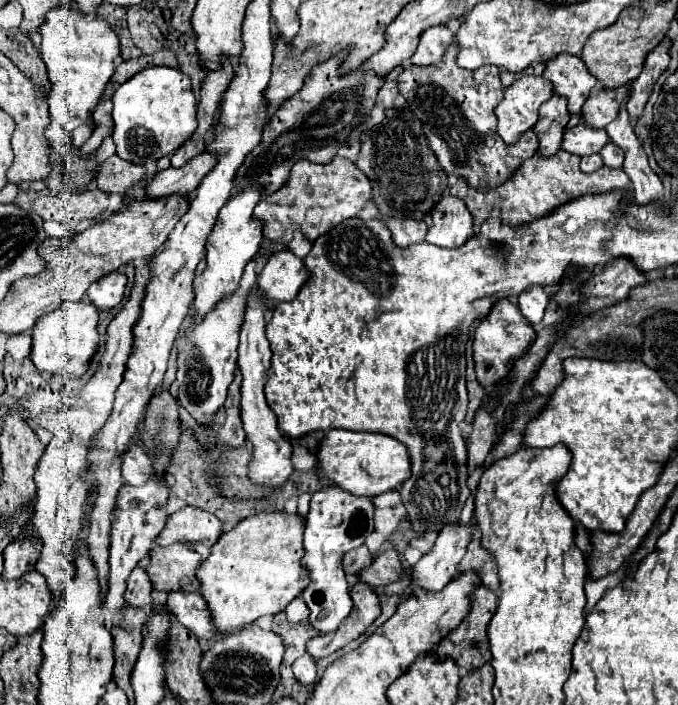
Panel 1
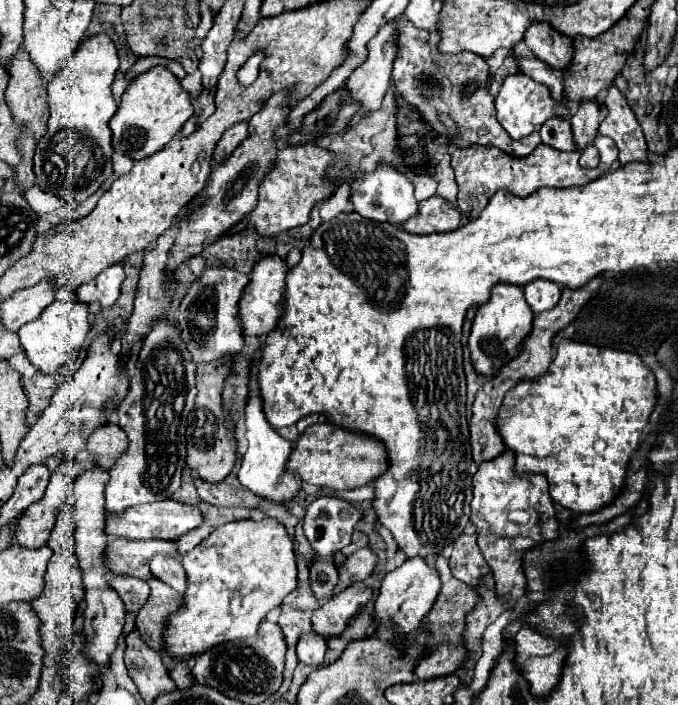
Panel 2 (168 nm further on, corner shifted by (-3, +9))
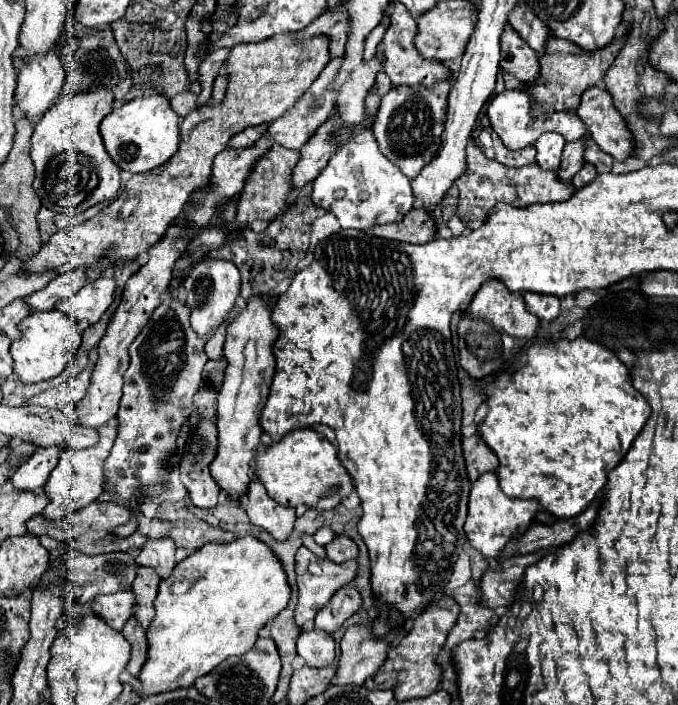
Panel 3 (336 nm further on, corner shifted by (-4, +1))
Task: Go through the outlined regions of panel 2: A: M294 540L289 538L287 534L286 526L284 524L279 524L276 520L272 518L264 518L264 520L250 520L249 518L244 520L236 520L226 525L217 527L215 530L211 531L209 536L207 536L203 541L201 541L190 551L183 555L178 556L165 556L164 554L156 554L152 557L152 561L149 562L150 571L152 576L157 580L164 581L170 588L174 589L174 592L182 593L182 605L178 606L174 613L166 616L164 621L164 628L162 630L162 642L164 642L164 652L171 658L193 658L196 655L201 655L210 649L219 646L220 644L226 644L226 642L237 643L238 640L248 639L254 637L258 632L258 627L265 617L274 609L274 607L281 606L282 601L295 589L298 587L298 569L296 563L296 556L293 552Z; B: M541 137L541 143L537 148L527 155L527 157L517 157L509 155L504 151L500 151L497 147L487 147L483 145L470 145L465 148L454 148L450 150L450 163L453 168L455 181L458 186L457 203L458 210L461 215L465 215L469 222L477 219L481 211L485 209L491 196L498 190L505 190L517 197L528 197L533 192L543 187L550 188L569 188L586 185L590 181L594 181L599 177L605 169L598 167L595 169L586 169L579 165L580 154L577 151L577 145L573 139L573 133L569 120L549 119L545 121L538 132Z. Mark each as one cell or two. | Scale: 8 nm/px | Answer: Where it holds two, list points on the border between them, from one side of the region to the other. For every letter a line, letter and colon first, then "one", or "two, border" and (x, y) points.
A: two, border (181, 555), (181, 566), (184, 570), (186, 582), (182, 594)
B: two, border (541, 143), (551, 146), (556, 150), (576, 151)

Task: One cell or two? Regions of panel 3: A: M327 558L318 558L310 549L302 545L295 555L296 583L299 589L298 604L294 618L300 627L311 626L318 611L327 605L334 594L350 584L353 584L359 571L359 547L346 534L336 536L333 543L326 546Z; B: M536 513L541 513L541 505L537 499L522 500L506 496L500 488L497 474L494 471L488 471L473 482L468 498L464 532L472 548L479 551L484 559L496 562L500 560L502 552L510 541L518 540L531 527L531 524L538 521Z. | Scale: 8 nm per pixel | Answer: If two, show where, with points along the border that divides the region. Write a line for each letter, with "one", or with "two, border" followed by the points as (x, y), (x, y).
A: two, border (327, 558), (335, 562), (348, 559), (356, 560)
B: one

